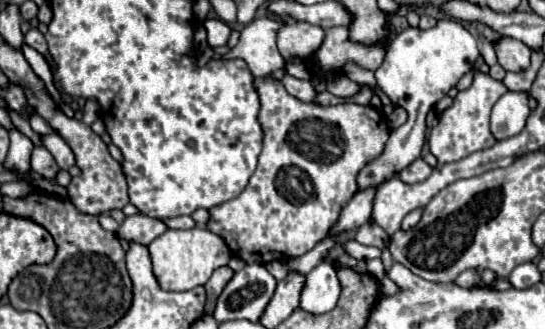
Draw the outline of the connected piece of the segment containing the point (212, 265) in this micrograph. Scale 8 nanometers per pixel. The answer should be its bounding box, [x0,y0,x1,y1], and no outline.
[149,227,231,291]

